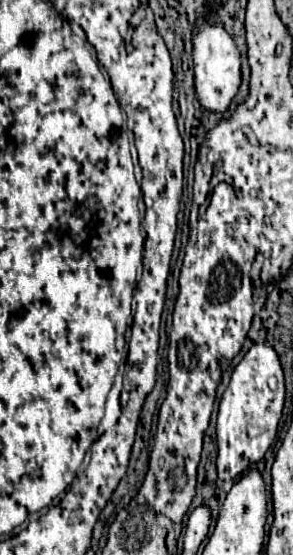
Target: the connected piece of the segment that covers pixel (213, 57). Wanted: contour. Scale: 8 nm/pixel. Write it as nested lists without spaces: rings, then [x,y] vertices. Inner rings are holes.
[[[199,21],[193,33],[193,65],[195,65],[195,93],[203,109],[211,113],[229,111],[233,99],[239,93],[241,85],[241,61],[239,51],[227,31],[219,25],[209,25]]]

